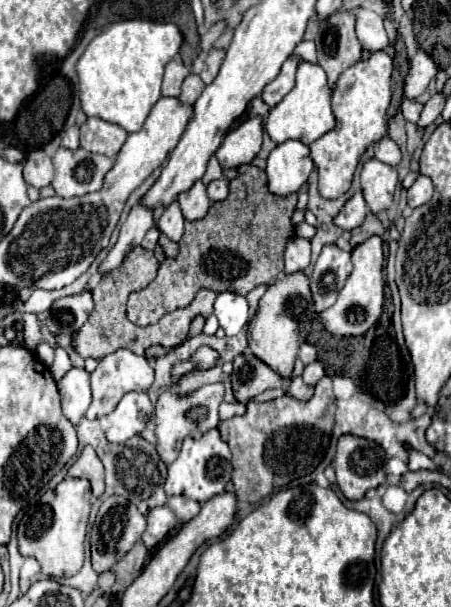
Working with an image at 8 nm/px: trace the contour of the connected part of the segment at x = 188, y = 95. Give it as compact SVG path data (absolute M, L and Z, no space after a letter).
M190 73L188 77L186 77L186 81L184 81L184 85L182 85L182 93L180 93L180 101L182 103L188 103L188 105L192 105L192 103L196 103L196 99L202 95L202 91L204 91L204 81L200 79L200 75L198 73Z

